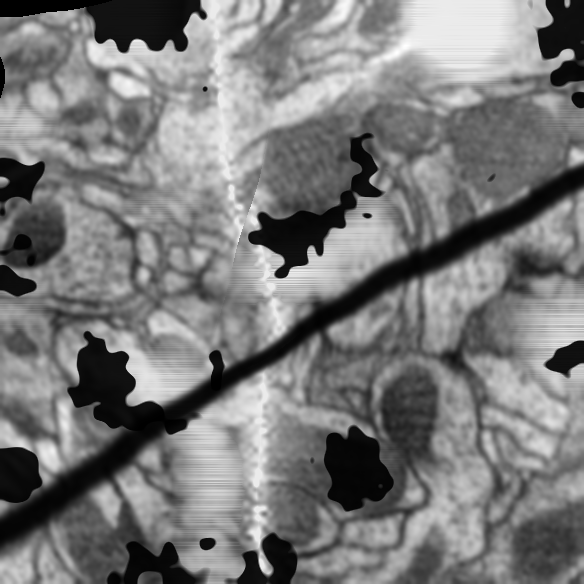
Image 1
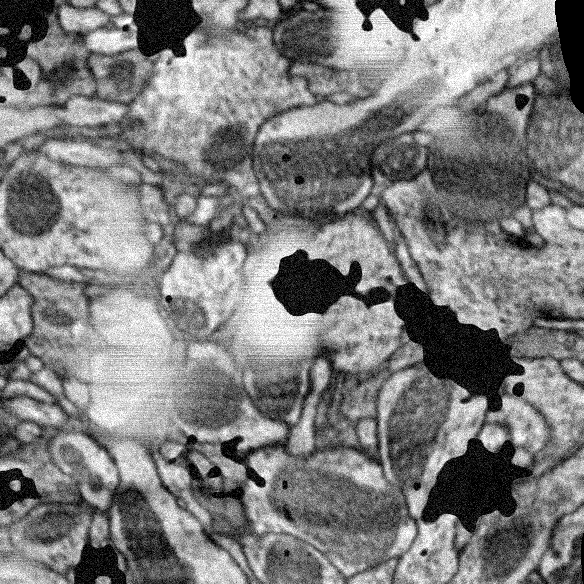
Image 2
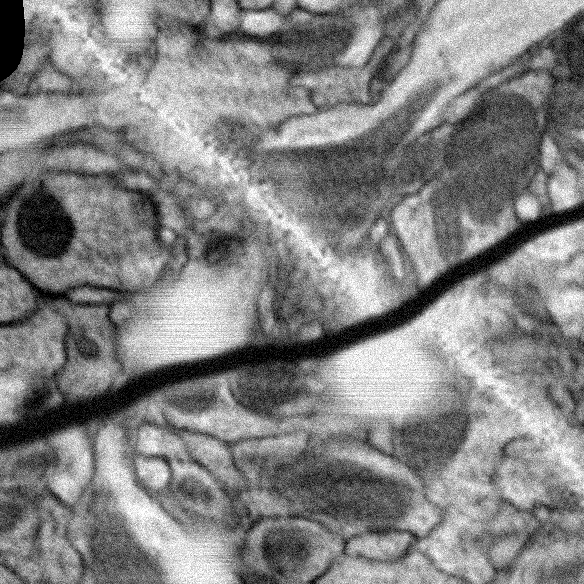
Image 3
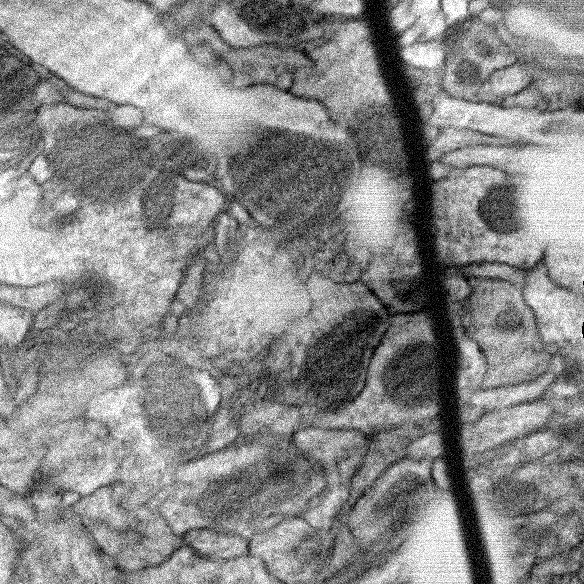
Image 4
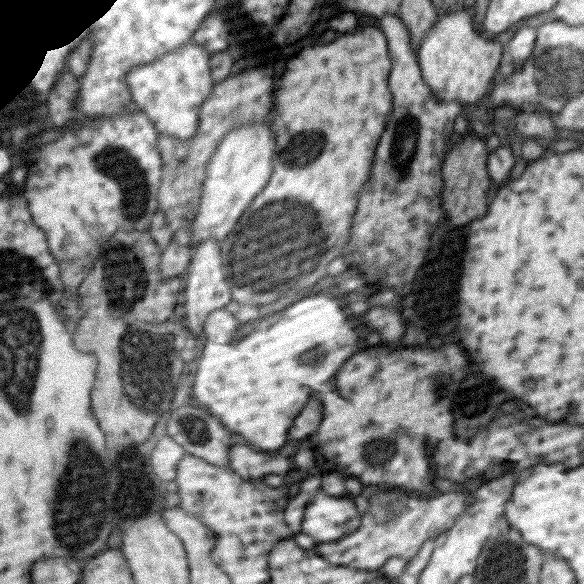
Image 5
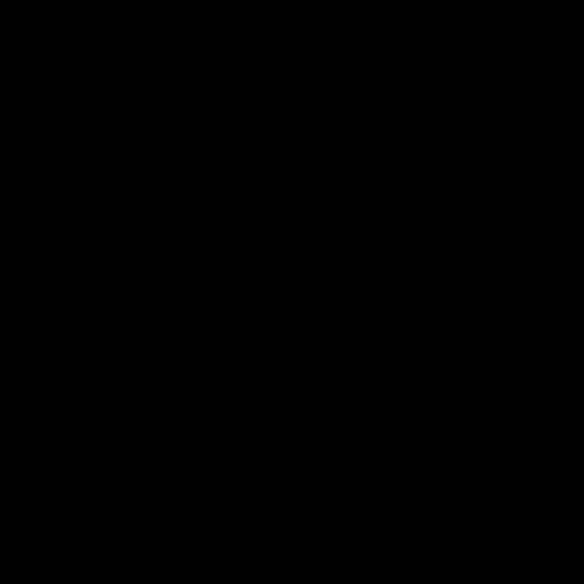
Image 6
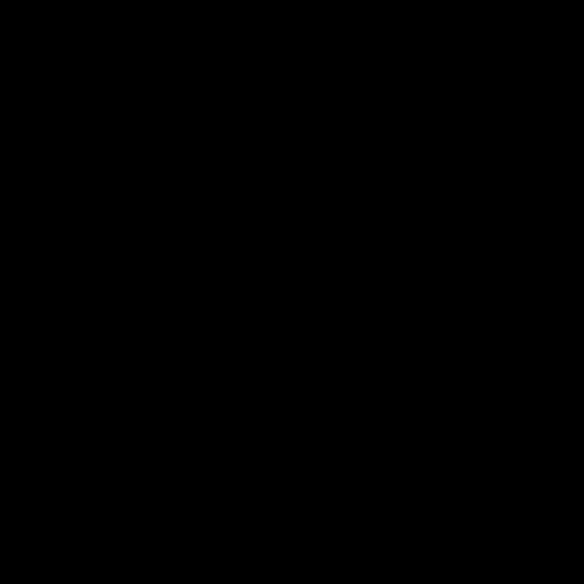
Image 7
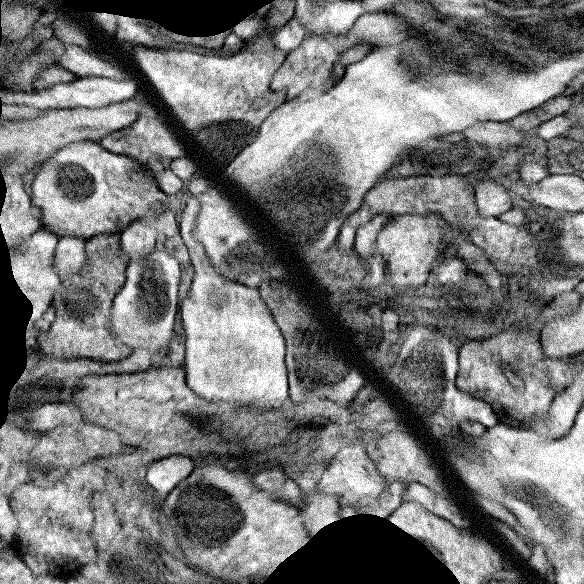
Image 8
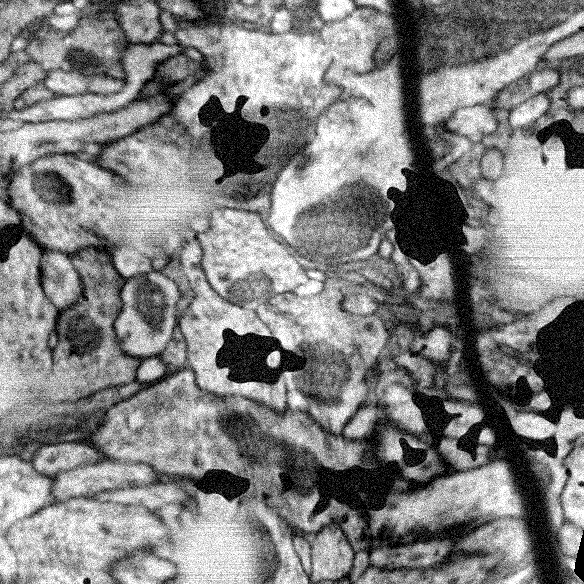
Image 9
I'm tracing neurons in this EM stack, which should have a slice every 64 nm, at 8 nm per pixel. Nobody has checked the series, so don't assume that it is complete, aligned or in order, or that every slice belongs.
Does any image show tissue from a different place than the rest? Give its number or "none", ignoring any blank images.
5

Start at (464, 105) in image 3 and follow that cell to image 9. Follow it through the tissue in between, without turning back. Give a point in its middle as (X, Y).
(478, 123)

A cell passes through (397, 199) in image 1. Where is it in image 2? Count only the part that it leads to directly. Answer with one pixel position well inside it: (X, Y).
(380, 215)

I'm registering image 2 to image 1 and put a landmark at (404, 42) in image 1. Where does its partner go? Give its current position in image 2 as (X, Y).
(394, 84)

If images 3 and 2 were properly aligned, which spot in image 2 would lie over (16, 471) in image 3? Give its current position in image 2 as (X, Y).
(52, 489)

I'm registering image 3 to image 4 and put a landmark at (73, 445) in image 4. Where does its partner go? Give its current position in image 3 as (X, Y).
(540, 461)

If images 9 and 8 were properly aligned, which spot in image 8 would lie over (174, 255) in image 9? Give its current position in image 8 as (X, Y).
(174, 222)

